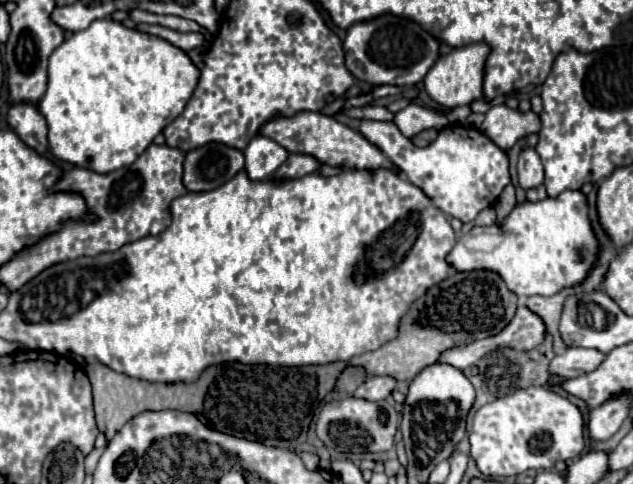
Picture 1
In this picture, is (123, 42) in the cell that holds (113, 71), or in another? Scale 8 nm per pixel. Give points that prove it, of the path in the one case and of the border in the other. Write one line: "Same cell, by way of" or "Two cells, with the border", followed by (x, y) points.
Same cell, by way of (118, 75)

